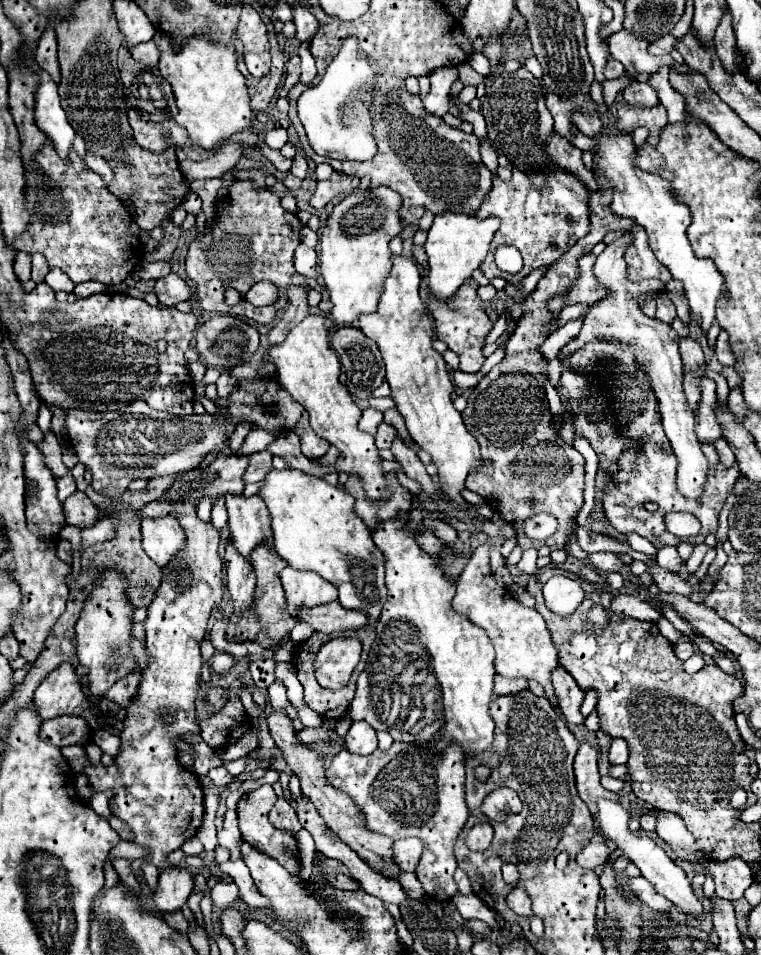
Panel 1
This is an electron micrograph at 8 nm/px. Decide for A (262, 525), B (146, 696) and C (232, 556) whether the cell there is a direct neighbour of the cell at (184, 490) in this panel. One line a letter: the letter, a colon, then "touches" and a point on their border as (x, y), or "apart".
A: touches (232, 493)
B: touches (184, 500)
C: apart

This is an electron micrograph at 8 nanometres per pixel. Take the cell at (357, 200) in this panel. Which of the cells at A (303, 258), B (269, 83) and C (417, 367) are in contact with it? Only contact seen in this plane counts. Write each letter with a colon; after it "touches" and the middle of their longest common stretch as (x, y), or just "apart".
A: touches (318, 265)
B: apart
C: touches (381, 292)

